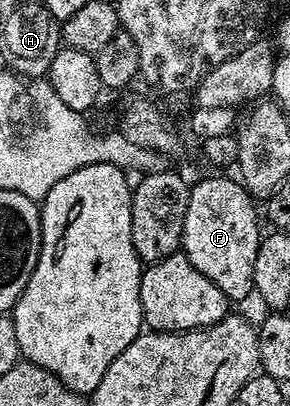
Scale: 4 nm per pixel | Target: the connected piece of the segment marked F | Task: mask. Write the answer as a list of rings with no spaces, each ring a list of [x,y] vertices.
[[[207,177],[196,185],[192,184],[190,191],[189,207],[185,211],[182,252],[186,253],[189,263],[193,263],[193,267],[197,267],[197,271],[208,277],[232,302],[252,296],[255,288],[255,281],[251,278],[253,263],[257,259],[261,240],[259,221],[255,218],[256,202],[238,180],[230,181],[227,177]]]

